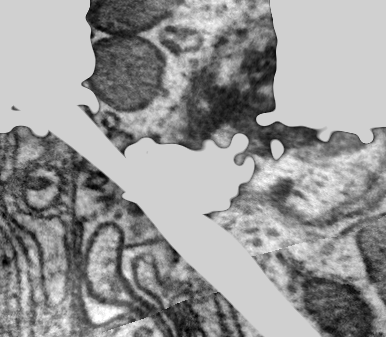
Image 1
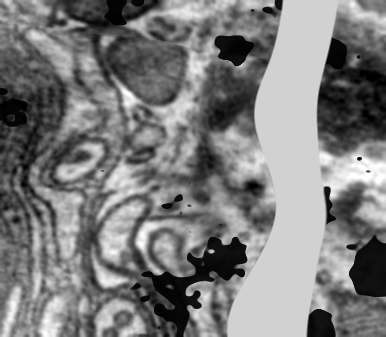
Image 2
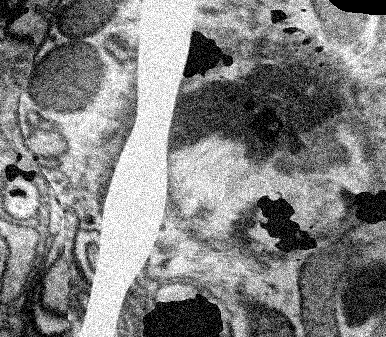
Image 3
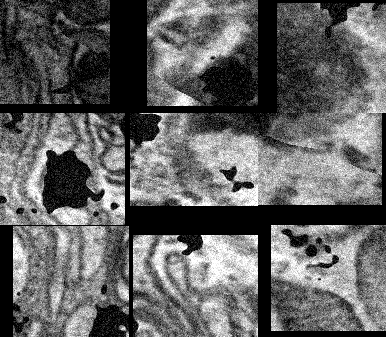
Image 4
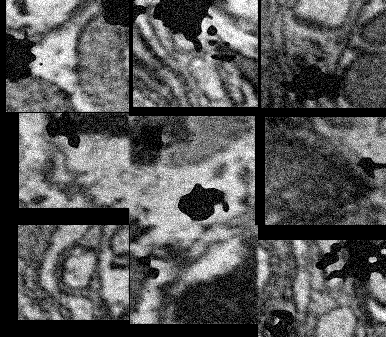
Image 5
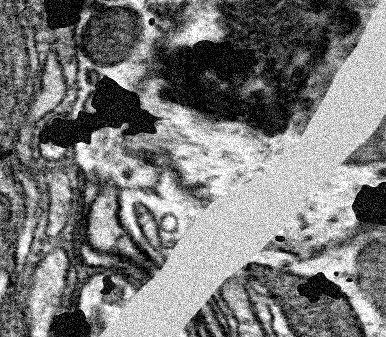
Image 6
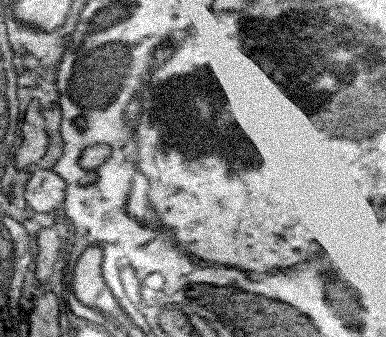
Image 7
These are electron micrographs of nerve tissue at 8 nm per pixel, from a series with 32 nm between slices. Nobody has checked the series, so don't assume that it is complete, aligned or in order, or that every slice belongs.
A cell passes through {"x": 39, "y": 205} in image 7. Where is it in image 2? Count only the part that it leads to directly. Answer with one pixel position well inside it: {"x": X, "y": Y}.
{"x": 83, "y": 161}

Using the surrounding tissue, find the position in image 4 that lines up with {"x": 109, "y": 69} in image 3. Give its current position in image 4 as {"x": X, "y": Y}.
{"x": 165, "y": 56}

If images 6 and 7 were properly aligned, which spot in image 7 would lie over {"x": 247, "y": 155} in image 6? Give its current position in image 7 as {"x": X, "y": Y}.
{"x": 232, "y": 197}

